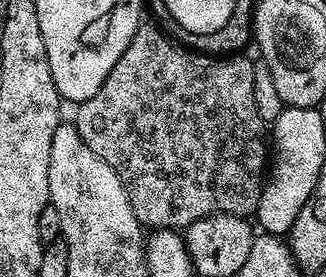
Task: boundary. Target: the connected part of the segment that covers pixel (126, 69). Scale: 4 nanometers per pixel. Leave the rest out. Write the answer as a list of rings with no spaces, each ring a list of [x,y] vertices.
[[[141,22],[140,28],[130,37],[130,45],[122,57],[110,69],[106,81],[102,81],[102,89],[94,93],[84,103],[75,108],[74,122],[82,141],[118,173],[126,193],[130,197],[130,205],[134,209],[134,217],[148,229],[186,229],[194,221],[207,215],[243,215],[252,217],[256,214],[256,206],[264,188],[266,178],[266,125],[262,117],[258,117],[258,109],[254,105],[254,63],[243,59],[240,53],[227,57],[201,55],[199,51],[191,50],[179,42],[171,43],[154,24]]]

